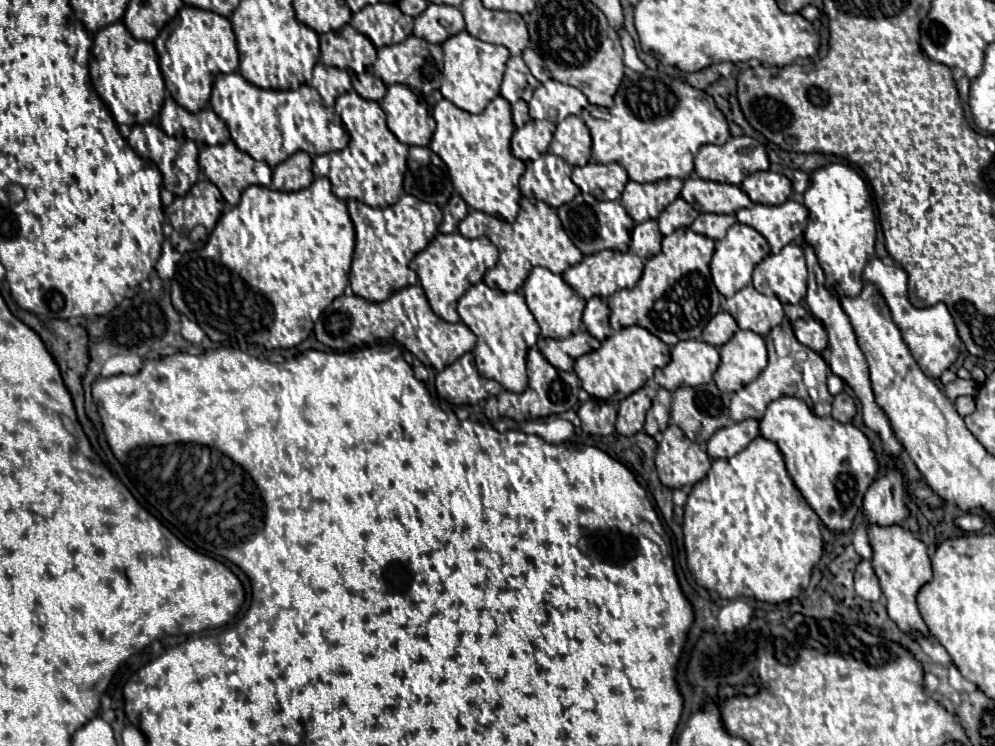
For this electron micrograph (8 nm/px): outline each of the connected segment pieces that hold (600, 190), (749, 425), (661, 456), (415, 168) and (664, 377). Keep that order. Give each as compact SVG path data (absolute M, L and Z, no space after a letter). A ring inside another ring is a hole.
M595 164L574 166L571 180L582 193L593 194L597 200L619 200L625 184L629 182L627 172L619 164Z
M749 418L749 420L737 422L737 424L729 424L711 436L711 440L707 444L707 452L713 460L731 458L737 452L741 452L757 436L759 436L759 422L757 420Z
M671 424L663 432L663 442L657 446L655 456L657 474L663 486L681 488L693 486L703 480L711 468L711 459L706 451Z
M421 146L409 148L403 186L407 194L417 196L425 202L433 202L437 206L445 206L453 194L445 162L431 148Z
M683 340L671 348L671 362L655 370L653 380L669 392L681 386L701 386L713 378L719 362L715 346L703 340Z

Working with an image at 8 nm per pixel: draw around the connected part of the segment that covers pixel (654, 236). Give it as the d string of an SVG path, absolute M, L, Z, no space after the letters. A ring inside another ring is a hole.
M647 220L643 224L637 224L635 230L631 232L631 252L637 254L643 260L649 260L661 252L661 240L663 234L657 228L655 220Z

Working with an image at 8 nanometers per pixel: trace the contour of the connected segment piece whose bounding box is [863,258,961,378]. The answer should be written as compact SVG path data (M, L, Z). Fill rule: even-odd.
M879 258L869 260L869 264L863 270L863 280L867 284L873 284L879 294L885 298L891 316L895 324L899 326L909 350L913 352L915 362L921 366L923 374L929 378L939 378L959 356L961 338L957 334L953 316L949 314L947 306L943 302L929 306L929 308L915 308L907 298L907 274L901 266L885 266Z

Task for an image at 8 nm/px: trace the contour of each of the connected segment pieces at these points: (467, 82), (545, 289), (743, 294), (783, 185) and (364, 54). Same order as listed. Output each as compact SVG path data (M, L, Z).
M459 32L457 36L451 36L443 44L445 52L445 70L443 70L443 84L441 94L455 106L479 114L485 110L485 106L499 96L499 86L503 80L505 62L509 58L509 50L505 46L487 44L479 38L473 38L469 32Z
M533 268L529 278L523 284L523 296L537 324L541 326L543 338L565 338L573 332L581 330L581 316L585 310L585 298L581 298L563 278L561 274L553 274L547 268Z
M751 284L735 296L725 298L723 310L735 318L741 330L751 330L763 338L785 317L783 305L777 297L763 296Z
M755 172L749 174L741 182L741 190L749 194L749 198L757 204L767 204L767 206L779 206L789 200L793 186L791 180L785 174L779 172Z
M349 24L337 32L321 34L319 42L321 42L321 62L325 66L363 72L371 68L376 61L377 49L371 44L371 40L359 34Z

